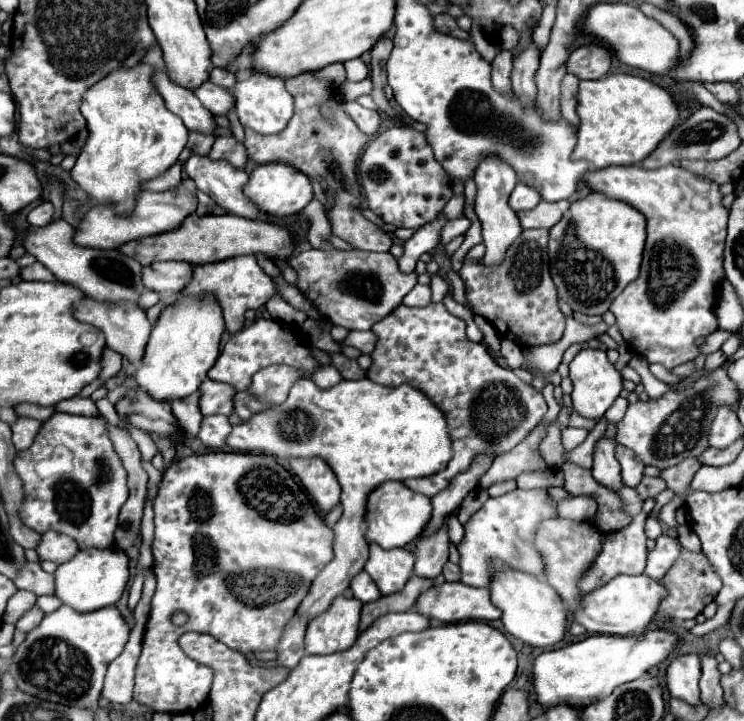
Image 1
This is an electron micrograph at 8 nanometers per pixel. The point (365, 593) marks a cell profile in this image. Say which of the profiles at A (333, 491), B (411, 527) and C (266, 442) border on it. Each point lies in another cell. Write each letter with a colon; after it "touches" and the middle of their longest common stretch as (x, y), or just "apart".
A: apart
B: apart
C: touches (353, 577)

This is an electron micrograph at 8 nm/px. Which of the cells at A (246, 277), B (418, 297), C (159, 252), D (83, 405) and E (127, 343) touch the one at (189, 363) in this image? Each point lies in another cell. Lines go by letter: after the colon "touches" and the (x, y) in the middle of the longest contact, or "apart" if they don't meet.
A: touches (216, 301)
B: apart
C: apart
D: apart
E: touches (145, 345)

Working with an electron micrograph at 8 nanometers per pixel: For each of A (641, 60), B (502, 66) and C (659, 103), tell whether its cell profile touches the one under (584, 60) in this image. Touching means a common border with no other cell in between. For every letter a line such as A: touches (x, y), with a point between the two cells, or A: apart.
A: touches (606, 47)
B: apart
C: touches (594, 79)

